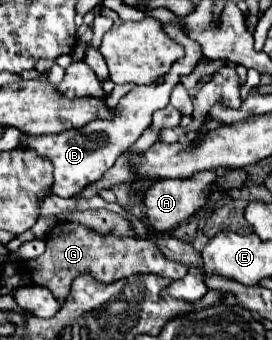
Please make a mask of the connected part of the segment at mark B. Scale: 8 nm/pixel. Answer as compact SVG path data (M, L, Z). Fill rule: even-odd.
M164 23L162 25L166 35L176 41L178 45L184 47L186 57L176 61L170 69L170 73L164 77L164 83L160 85L146 85L146 87L134 87L128 95L122 97L122 101L116 105L116 109L126 109L126 113L114 115L112 119L94 119L88 125L80 127L80 129L70 129L70 131L62 131L58 135L42 135L42 137L30 137L30 135L22 135L22 145L34 149L38 155L48 157L54 165L54 185L52 185L52 193L58 197L74 197L80 191L84 191L90 183L98 181L112 165L114 161L126 153L126 149L130 149L134 145L134 141L144 133L144 129L152 123L152 113L156 109L162 109L168 105L168 97L174 85L180 83L180 77L186 77L192 73L192 69L204 59L204 53L200 49L200 45L190 39L184 33L184 25L180 23Z

